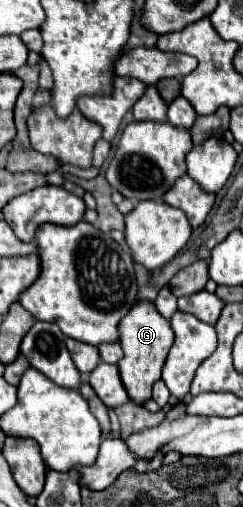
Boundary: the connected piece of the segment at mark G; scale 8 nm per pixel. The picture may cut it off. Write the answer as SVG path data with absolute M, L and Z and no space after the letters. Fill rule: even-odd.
M137 301L119 323L119 343L125 351L125 357L117 363L121 381L131 401L143 405L147 399L151 399L153 383L161 379L161 367L173 345L173 329L169 321L163 319L163 315L159 315L153 301Z

